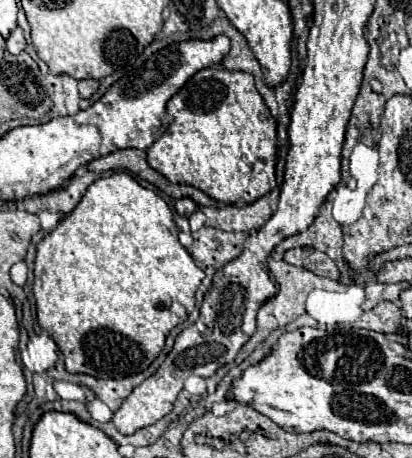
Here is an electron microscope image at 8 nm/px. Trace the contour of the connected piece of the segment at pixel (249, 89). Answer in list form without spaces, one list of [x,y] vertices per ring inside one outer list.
[[[203,68],[167,102],[167,112],[175,120],[169,124],[167,132],[147,150],[147,160],[149,166],[161,172],[169,182],[195,186],[213,200],[225,204],[253,202],[277,186],[277,120],[271,116],[267,104],[257,92],[251,74],[223,68]]]

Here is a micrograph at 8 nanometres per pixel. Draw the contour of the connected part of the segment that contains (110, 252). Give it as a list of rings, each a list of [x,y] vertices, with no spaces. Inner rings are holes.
[[[115,172],[115,174],[107,176],[107,178],[95,180],[87,188],[87,192],[81,198],[81,202],[73,208],[73,212],[69,212],[57,224],[57,228],[53,232],[49,232],[37,244],[35,282],[33,282],[33,294],[35,294],[35,300],[37,300],[37,322],[41,324],[43,330],[47,330],[47,334],[55,340],[55,344],[63,352],[65,368],[71,374],[91,374],[91,376],[97,376],[97,378],[125,378],[125,376],[131,376],[131,374],[147,370],[147,366],[159,356],[159,352],[165,346],[167,334],[181,322],[181,318],[171,312],[171,304],[179,302],[179,304],[185,306],[187,312],[191,312],[195,308],[195,292],[197,292],[201,280],[205,278],[205,272],[195,264],[191,254],[181,246],[177,234],[179,234],[179,228],[173,222],[173,214],[171,214],[167,202],[157,192],[153,192],[149,188],[143,188],[127,172]]]

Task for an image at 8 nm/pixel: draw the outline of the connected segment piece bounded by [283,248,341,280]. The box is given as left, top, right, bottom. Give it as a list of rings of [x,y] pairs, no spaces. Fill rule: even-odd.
[[[291,248],[291,250],[285,252],[283,260],[293,264],[293,266],[307,268],[317,276],[325,276],[325,278],[331,278],[331,280],[341,278],[337,264],[325,252],[319,252],[315,248]]]

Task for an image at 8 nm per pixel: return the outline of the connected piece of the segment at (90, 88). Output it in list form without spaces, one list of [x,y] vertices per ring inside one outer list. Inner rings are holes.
[[[81,80],[79,82],[79,94],[81,98],[91,98],[99,88],[99,82],[97,80]]]

